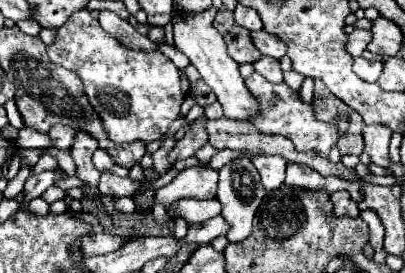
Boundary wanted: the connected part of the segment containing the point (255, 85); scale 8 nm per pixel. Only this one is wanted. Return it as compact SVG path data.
M252 73L250 77L244 79L246 87L252 91L252 95L260 101L260 109L262 115L256 119L256 129L262 133L278 133L288 137L298 151L316 151L318 155L328 157L330 149L338 145L340 135L344 135L344 131L348 129L348 115L336 115L336 119L332 119L330 123L318 121L316 119L316 111L312 103L304 103L300 99L298 91L292 91L284 81L282 83L268 83L268 79L264 79L260 73Z

